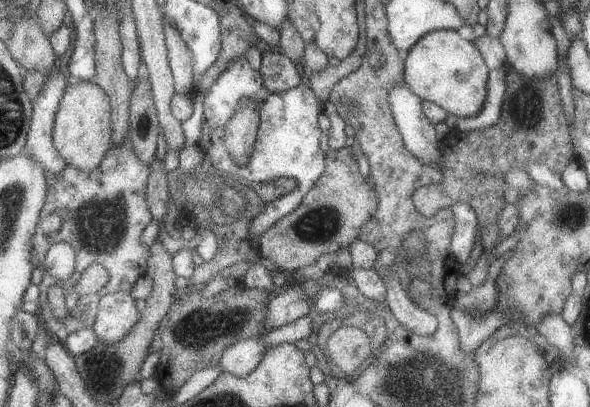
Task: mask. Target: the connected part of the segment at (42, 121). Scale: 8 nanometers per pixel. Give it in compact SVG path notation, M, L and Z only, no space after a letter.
M58 69L51 74L51 77L45 79L42 92L40 92L34 102L31 102L31 121L24 146L22 146L22 150L20 150L22 156L28 156L28 158L32 158L34 162L40 163L42 170L44 170L46 186L50 186L54 180L58 180L60 172L67 166L66 162L60 158L60 154L56 152L52 140L53 118L56 114L58 102L60 102L60 98L62 98L62 90L66 88L67 84L66 78L64 78Z

